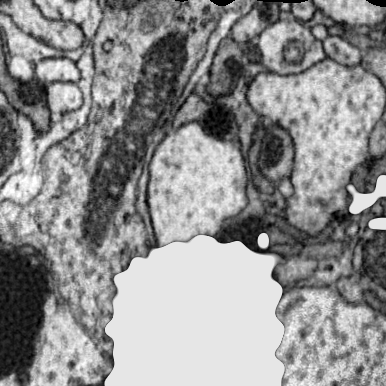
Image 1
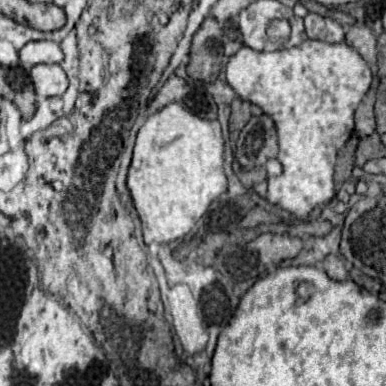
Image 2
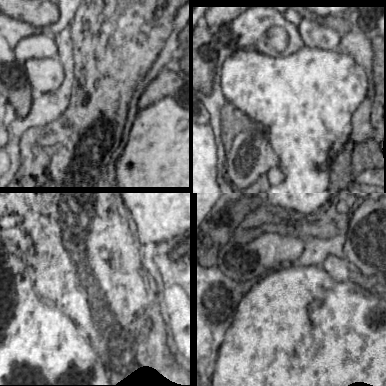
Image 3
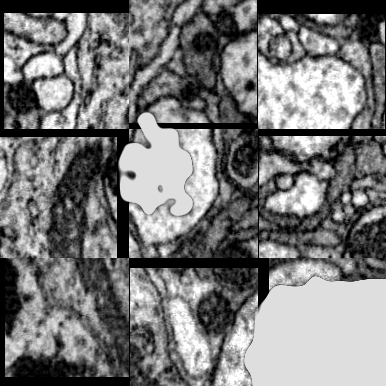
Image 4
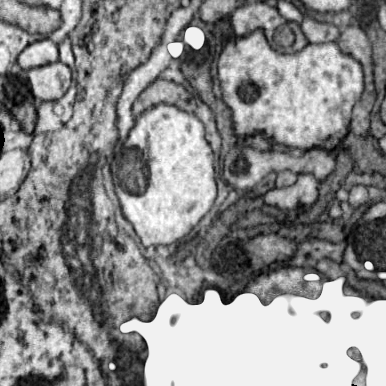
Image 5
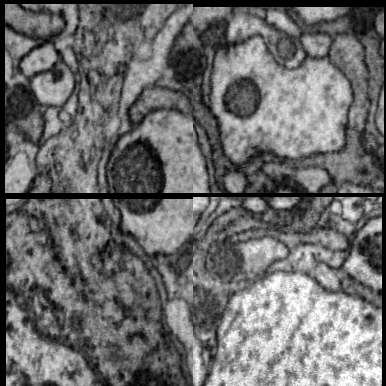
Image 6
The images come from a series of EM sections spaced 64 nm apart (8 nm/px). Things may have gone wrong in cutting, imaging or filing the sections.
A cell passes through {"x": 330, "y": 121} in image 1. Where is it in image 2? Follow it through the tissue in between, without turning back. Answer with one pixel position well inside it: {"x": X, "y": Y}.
{"x": 310, "y": 91}

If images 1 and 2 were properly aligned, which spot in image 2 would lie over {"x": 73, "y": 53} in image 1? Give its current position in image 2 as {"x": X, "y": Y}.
{"x": 57, "y": 34}

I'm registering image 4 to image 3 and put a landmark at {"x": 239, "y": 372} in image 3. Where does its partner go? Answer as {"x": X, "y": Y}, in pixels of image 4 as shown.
{"x": 237, "y": 382}

